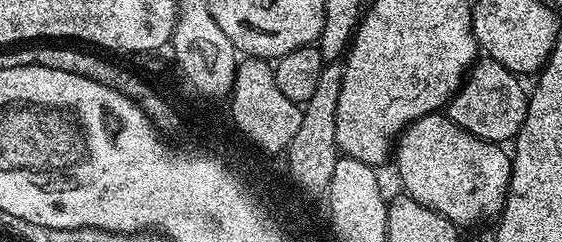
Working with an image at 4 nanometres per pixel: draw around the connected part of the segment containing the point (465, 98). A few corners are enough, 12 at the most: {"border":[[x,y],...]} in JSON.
{"border":[[478,59],[447,115],[475,138],[516,141],[522,77]]}

